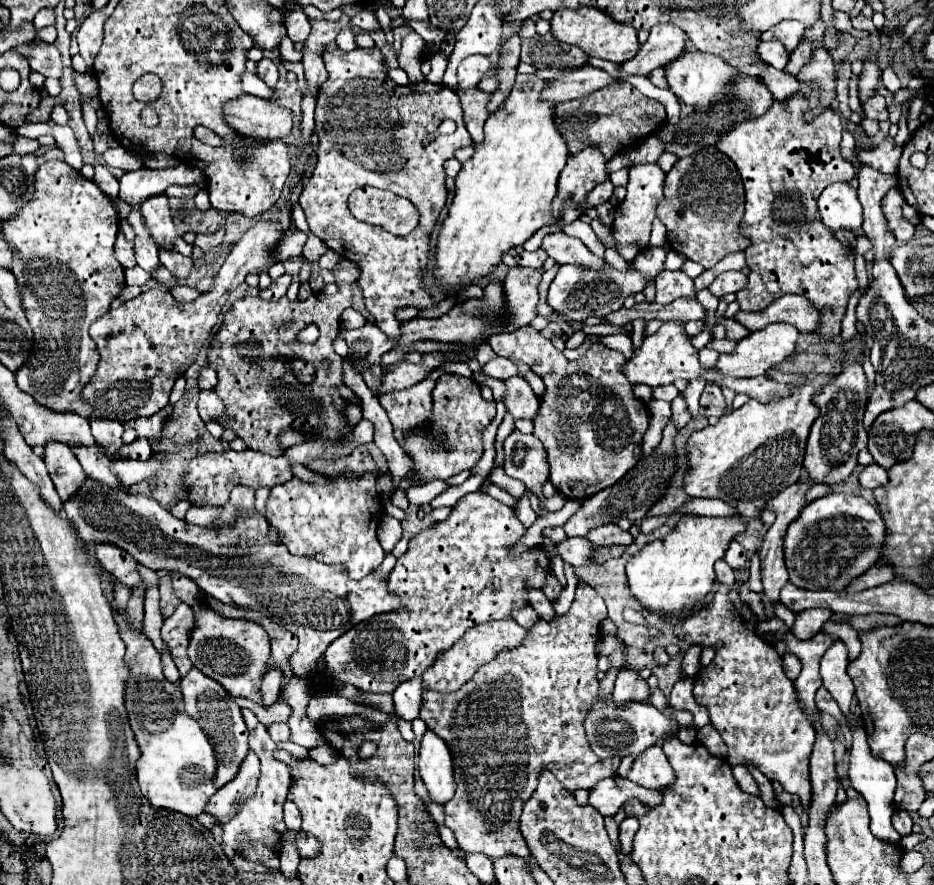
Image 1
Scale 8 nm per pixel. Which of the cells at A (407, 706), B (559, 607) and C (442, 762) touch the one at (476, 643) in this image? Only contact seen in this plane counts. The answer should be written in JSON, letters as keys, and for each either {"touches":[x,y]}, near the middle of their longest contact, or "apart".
{"A":{"touches":[424,682]},"B":"apart","C":"apart"}

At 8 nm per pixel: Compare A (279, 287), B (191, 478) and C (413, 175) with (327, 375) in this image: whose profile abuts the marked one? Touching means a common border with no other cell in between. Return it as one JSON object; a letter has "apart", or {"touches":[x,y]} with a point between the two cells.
{"A":{"touches":[271,300]},"B":{"touches":[265,453]},"C":{"touches":[356,264]}}

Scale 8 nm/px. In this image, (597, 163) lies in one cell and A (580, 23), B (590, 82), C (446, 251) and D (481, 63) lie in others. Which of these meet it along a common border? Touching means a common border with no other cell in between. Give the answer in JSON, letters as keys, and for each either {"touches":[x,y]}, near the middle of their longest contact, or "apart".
{"A":"apart","B":"apart","C":{"touches":[556,190]},"D":"apart"}

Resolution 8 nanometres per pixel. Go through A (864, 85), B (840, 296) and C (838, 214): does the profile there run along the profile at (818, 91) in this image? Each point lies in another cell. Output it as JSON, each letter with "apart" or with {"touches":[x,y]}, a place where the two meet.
{"A":"apart","B":{"touches":[809,101]},"C":"apart"}

